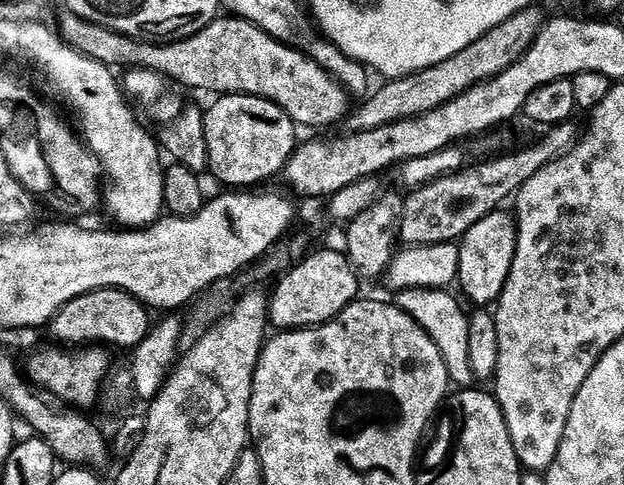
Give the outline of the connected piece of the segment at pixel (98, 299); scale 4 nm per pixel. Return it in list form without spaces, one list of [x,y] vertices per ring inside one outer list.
[[[101,289],[72,299],[54,316],[48,332],[62,347],[111,347],[119,345],[127,351],[133,350],[152,328],[151,310],[123,289]]]

